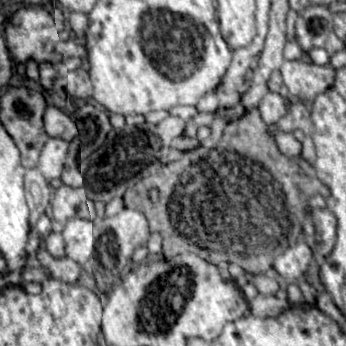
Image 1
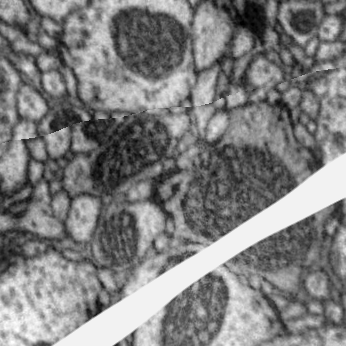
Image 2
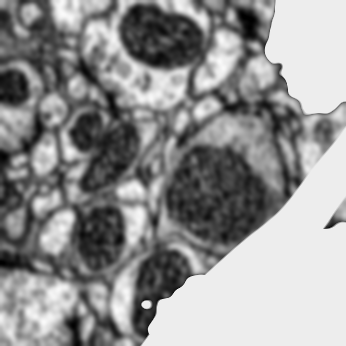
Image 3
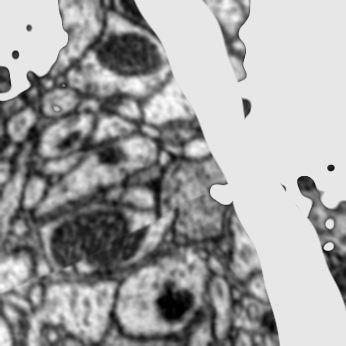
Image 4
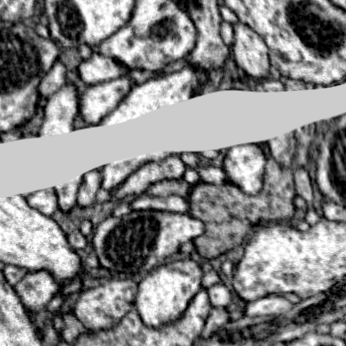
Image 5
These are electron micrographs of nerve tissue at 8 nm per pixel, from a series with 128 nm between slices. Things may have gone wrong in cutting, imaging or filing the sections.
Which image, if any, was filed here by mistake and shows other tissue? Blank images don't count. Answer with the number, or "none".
none

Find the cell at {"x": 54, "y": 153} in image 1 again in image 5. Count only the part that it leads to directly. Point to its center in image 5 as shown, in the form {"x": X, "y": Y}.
{"x": 44, "y": 200}

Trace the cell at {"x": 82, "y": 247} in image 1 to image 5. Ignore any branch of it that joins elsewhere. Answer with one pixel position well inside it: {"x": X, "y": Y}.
{"x": 37, "y": 288}

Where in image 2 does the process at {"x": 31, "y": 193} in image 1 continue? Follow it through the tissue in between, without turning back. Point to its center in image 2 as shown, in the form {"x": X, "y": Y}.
{"x": 36, "y": 147}

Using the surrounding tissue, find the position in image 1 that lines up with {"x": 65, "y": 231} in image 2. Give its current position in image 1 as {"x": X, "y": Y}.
{"x": 59, "y": 258}

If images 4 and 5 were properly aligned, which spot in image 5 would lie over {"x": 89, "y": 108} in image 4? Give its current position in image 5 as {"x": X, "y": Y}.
{"x": 117, "y": 85}

